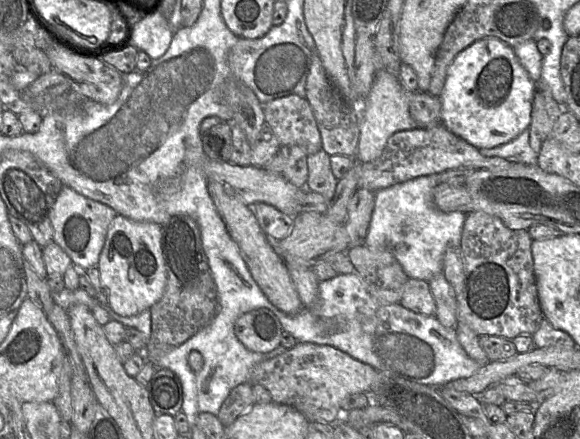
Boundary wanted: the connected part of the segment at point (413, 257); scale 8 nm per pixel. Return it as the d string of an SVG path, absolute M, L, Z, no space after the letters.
M430 174L396 183L374 193L375 205L363 245L369 249L387 249L409 278L430 281L442 273L444 256L451 246L460 246L466 213L443 212L433 201L438 174Z

